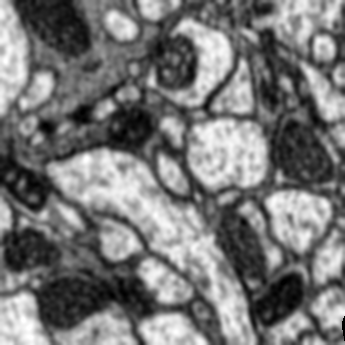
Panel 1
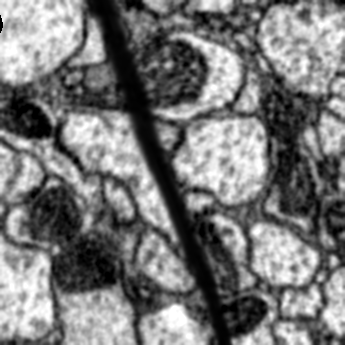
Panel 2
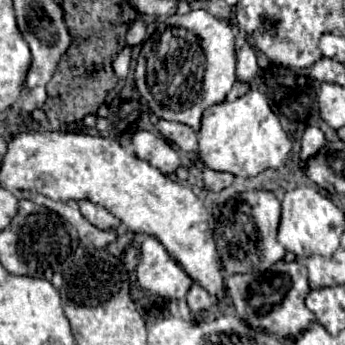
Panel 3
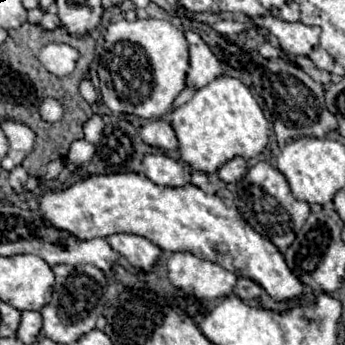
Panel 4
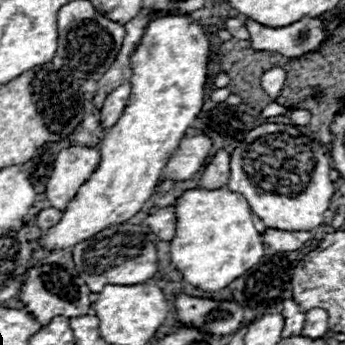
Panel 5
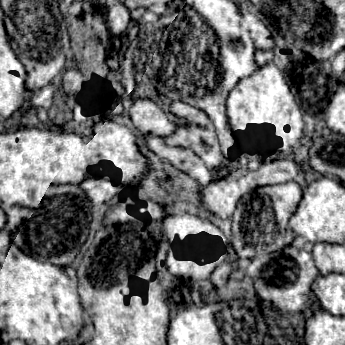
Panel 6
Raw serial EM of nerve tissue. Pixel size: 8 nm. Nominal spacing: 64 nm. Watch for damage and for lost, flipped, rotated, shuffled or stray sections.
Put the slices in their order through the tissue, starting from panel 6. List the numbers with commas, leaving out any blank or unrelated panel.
6, 3, 5, 2, 4, 1

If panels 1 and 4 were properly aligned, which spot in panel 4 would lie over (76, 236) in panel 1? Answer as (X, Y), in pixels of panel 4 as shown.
(107, 264)

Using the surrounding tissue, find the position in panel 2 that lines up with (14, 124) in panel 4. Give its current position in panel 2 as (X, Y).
(95, 38)

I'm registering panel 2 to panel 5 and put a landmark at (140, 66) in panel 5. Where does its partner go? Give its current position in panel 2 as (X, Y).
(89, 162)

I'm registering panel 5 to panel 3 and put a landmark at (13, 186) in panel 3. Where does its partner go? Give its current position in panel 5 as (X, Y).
(143, 15)

